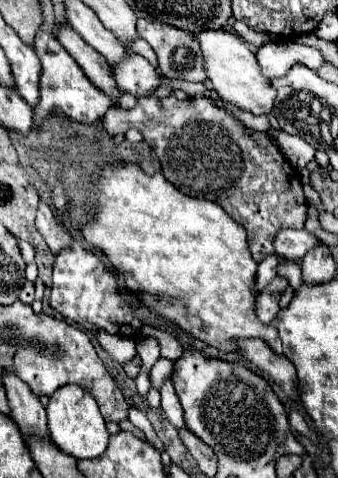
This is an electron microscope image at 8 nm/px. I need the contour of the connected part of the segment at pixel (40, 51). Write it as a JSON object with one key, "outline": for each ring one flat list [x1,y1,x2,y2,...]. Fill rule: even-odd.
{"outline":[[40,29,36,35,36,45,34,45,36,55,42,61,42,79,40,79,40,103,34,107,34,123,42,123,44,117,54,109,60,107,66,115,70,115,70,119,80,121,80,123,96,123,104,117,104,113,112,107,110,99,98,91,98,87,94,87,90,83,90,79,86,79,84,71,78,67,78,63,68,55,68,51,52,37,50,31]]}

